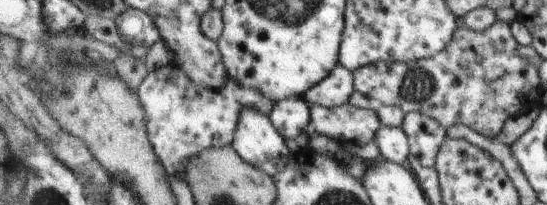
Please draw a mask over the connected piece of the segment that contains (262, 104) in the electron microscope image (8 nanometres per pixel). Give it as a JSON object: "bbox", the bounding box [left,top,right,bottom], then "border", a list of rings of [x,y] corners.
{"bbox":[138,63,275,184],"border":[[[175,63],[151,71],[139,86],[138,94],[144,104],[149,141],[157,157],[169,175],[177,176],[187,184],[187,168],[195,156],[203,154],[209,148],[233,144],[241,112],[245,108],[255,108],[267,116],[270,116],[275,108],[275,101],[232,77],[225,82],[225,86],[213,90],[205,84],[193,82],[187,72],[183,72]]]}

